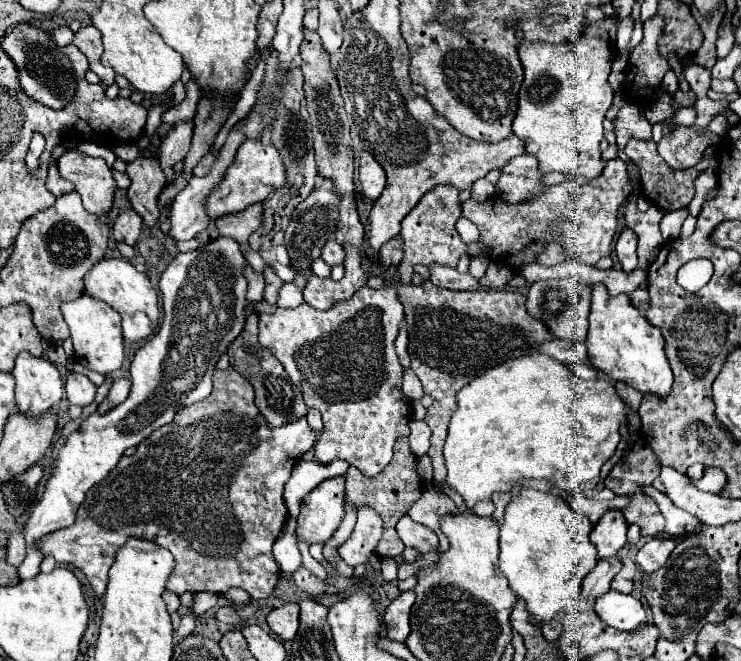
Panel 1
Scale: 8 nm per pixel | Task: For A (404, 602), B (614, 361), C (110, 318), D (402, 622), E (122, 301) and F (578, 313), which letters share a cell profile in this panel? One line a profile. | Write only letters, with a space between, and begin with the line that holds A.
A D
B
C
E
F

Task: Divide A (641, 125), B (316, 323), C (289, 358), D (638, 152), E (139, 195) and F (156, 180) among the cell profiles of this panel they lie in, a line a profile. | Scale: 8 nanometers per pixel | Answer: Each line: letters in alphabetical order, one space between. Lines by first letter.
A
B C
D
E F

